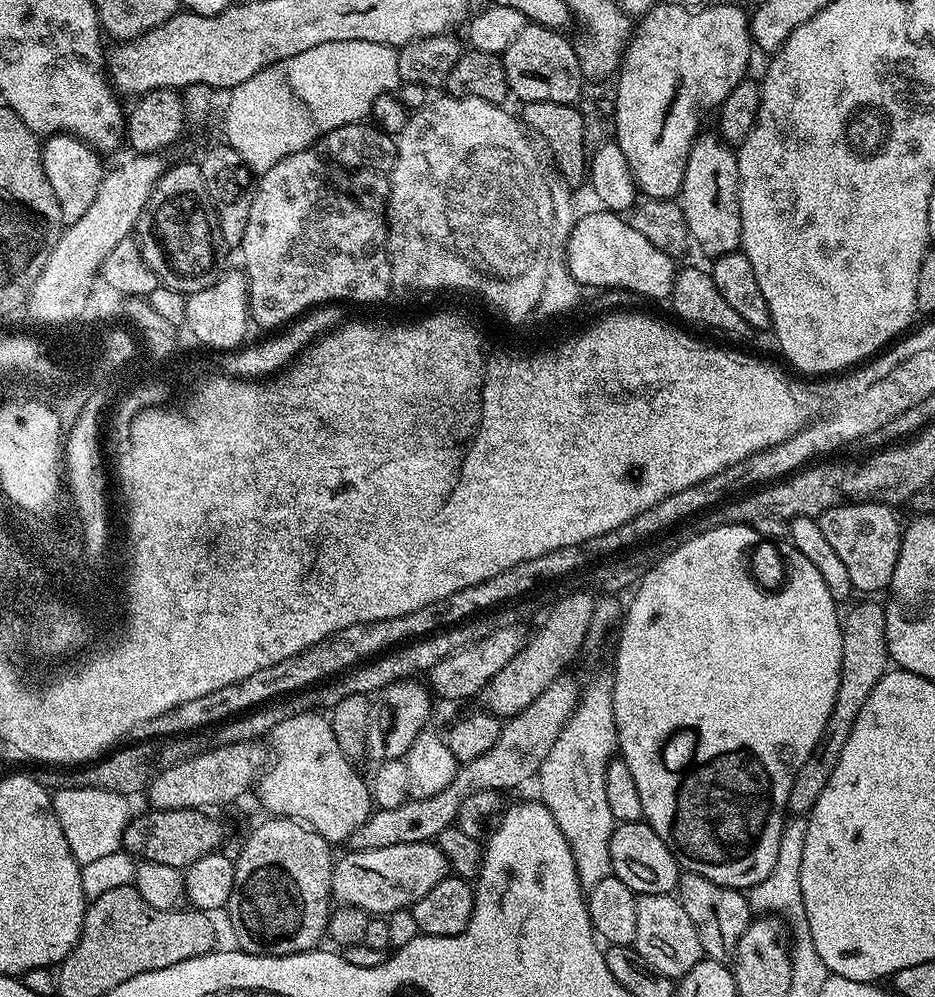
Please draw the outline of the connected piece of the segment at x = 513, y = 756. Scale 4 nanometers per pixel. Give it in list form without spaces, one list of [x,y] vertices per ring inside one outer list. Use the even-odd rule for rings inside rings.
[[[568,674],[559,676],[550,687],[542,690],[542,694],[538,694],[538,698],[534,698],[534,702],[530,706],[526,706],[526,710],[522,710],[516,716],[507,717],[500,725],[498,742],[494,742],[494,746],[486,754],[482,754],[482,758],[476,758],[474,762],[459,765],[453,781],[440,793],[421,800],[409,798],[405,804],[394,810],[376,808],[366,823],[353,834],[350,841],[351,847],[363,850],[365,848],[381,848],[382,846],[398,846],[399,844],[426,844],[435,841],[444,830],[455,825],[458,810],[462,806],[462,802],[466,802],[466,798],[470,798],[470,794],[503,793],[504,788],[520,788],[531,776],[532,779],[539,777],[542,762],[546,762],[546,754],[550,754],[550,746],[554,746],[554,738],[558,738],[558,734],[566,726],[566,722],[576,709],[578,684],[576,688],[575,682],[570,677],[571,675]]]

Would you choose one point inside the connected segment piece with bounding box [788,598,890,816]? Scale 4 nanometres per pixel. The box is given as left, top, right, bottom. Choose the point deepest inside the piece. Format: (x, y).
(865, 659)

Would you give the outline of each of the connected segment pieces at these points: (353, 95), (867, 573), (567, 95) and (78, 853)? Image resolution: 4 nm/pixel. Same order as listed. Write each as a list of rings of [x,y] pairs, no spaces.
[[[347,40],[346,42],[322,42],[322,46],[310,46],[302,54],[288,54],[276,64],[263,68],[254,78],[236,85],[227,93],[228,109],[224,112],[223,139],[246,162],[253,173],[259,174],[278,166],[282,158],[306,150],[315,140],[321,140],[330,130],[338,130],[347,124],[367,121],[372,115],[372,104],[380,96],[387,96],[395,84],[401,83],[398,74],[397,49],[378,42]]]
[[[853,502],[834,506],[818,517],[822,534],[826,534],[826,539],[838,553],[838,558],[842,558],[857,593],[883,593],[891,585],[902,535],[902,524],[896,521],[892,512],[895,511],[889,505],[879,502]]]
[[[525,23],[522,34],[510,42],[510,46],[502,53],[508,90],[520,102],[558,102],[559,104],[575,105],[581,99],[580,91],[584,88],[586,77],[580,68],[580,56],[576,53],[573,41],[564,37],[563,31],[554,28],[543,28],[540,24]]]
[[[82,788],[55,791],[53,808],[62,827],[63,837],[76,861],[81,866],[119,851],[123,847],[125,828],[132,817],[132,810],[123,793],[108,790]]]

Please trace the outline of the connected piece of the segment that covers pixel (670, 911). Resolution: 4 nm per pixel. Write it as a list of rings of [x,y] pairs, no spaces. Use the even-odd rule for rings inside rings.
[[[675,895],[640,896],[636,901],[638,930],[634,947],[654,970],[664,976],[679,978],[685,976],[704,956],[702,942],[698,942],[698,930],[690,922],[690,914],[680,905]]]

